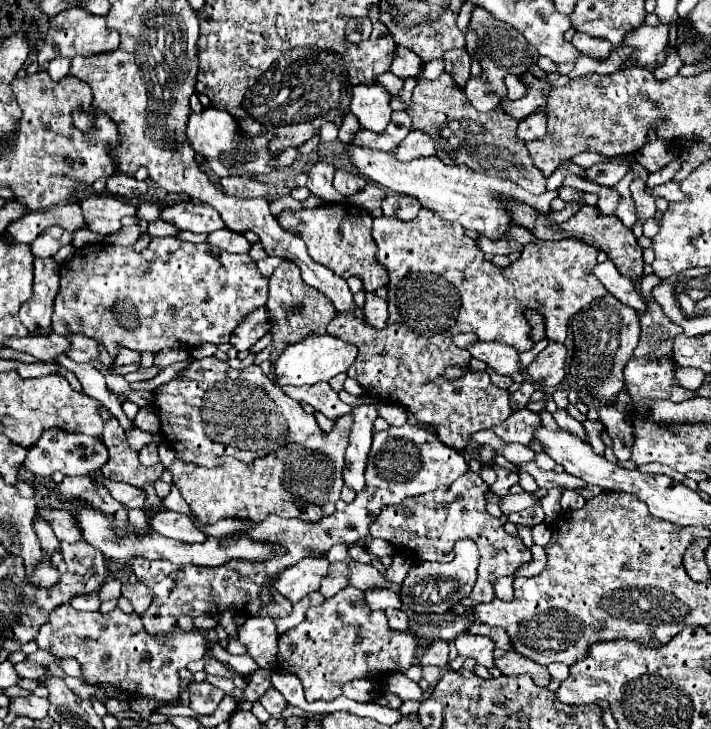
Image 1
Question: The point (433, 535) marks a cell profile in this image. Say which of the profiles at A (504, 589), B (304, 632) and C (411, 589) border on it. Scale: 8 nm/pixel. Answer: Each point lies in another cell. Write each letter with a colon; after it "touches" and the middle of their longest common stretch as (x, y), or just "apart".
A: touches (498, 577)
B: apart
C: touches (453, 558)

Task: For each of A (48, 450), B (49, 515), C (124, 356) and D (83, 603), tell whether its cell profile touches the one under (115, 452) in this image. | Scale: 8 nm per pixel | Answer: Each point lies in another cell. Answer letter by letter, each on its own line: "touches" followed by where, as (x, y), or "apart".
A: touches (107, 451)
B: apart
C: apart
D: apart

